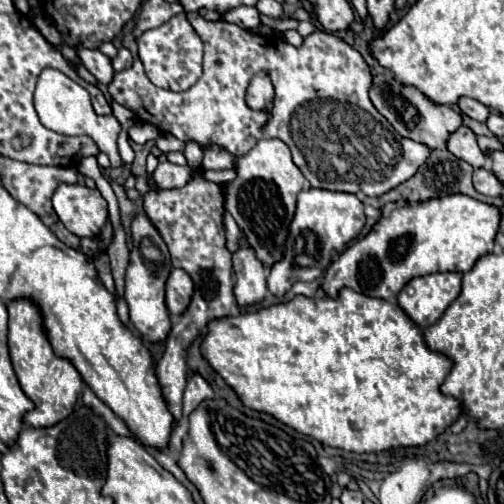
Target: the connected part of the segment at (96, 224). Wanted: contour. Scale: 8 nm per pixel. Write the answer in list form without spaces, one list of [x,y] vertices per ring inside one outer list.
[[[58,184],[52,208],[60,222],[80,238],[96,238],[108,222],[108,204],[102,194],[84,184]]]

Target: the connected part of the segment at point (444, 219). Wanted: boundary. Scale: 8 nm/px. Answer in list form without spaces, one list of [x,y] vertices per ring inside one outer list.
[[[450,194],[450,196],[442,196],[442,198],[414,202],[404,208],[394,210],[397,207],[396,202],[384,205],[382,213],[384,217],[388,218],[380,218],[362,240],[356,240],[352,246],[348,246],[338,256],[336,262],[330,264],[330,268],[326,270],[324,282],[322,282],[322,286],[330,298],[336,298],[340,288],[348,286],[360,294],[394,302],[396,294],[416,276],[426,276],[432,272],[466,272],[476,264],[478,258],[492,252],[494,238],[498,234],[500,218],[502,218],[502,214],[496,206],[474,200],[466,194]]]

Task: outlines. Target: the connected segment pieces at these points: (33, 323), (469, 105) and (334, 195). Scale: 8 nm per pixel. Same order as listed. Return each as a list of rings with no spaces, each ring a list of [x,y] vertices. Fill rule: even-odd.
[[[8,302],[6,304],[10,322],[8,322],[8,346],[14,372],[24,394],[34,402],[34,410],[24,416],[24,422],[32,428],[50,428],[60,420],[68,418],[74,412],[78,394],[84,388],[84,380],[78,370],[64,358],[58,358],[44,336],[40,312],[32,302]]]
[[[460,98],[458,106],[466,116],[470,116],[470,118],[474,118],[478,122],[486,122],[488,116],[490,116],[490,108],[486,108],[484,104],[480,104],[480,102],[472,100],[472,98]]]
[[[304,188],[298,194],[296,214],[288,226],[288,238],[284,244],[284,258],[270,268],[268,290],[274,296],[284,296],[296,280],[318,278],[328,264],[352,242],[366,222],[364,204],[346,192],[330,192],[322,188]]]

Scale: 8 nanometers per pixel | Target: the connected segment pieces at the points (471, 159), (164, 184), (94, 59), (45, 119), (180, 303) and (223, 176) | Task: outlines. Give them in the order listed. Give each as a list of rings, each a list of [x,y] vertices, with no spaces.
[[[460,126],[460,130],[456,130],[452,138],[448,138],[448,150],[456,158],[462,158],[468,164],[472,164],[474,168],[486,166],[486,154],[480,150],[476,142],[476,134],[468,126]]]
[[[162,162],[158,164],[154,172],[154,180],[158,188],[180,188],[184,182],[188,182],[188,174],[192,174],[190,166],[176,166],[172,162]]]
[[[82,44],[74,46],[80,62],[88,68],[90,74],[94,74],[94,78],[102,84],[108,84],[112,80],[112,74],[114,74],[114,68],[110,64],[110,58],[104,56],[102,52],[98,50],[90,50],[90,48],[84,48]]]
[[[46,68],[38,76],[38,84],[36,84],[36,92],[34,92],[34,106],[36,106],[36,112],[40,116],[40,122],[46,128],[50,128],[58,134],[64,134],[64,136],[86,134],[96,142],[100,152],[108,154],[112,168],[122,166],[122,158],[118,154],[118,134],[122,130],[120,122],[112,114],[110,116],[98,116],[92,110],[90,94],[80,84],[70,80],[66,74],[62,74],[60,70],[54,70],[54,68]]]
[[[172,268],[170,276],[166,280],[166,306],[168,312],[176,318],[184,312],[184,306],[188,306],[192,298],[192,280],[188,274],[180,268]]]
[[[236,168],[228,170],[204,170],[204,178],[216,182],[216,184],[230,184],[236,180]]]

